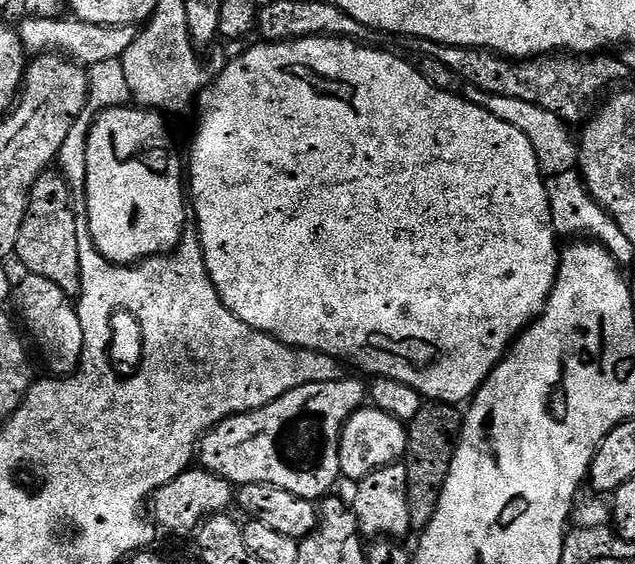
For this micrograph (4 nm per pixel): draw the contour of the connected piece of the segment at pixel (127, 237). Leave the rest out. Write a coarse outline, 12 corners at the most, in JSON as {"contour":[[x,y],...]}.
{"contour":[[160,112],[97,114],[83,178],[95,244],[165,255],[187,229]]}

